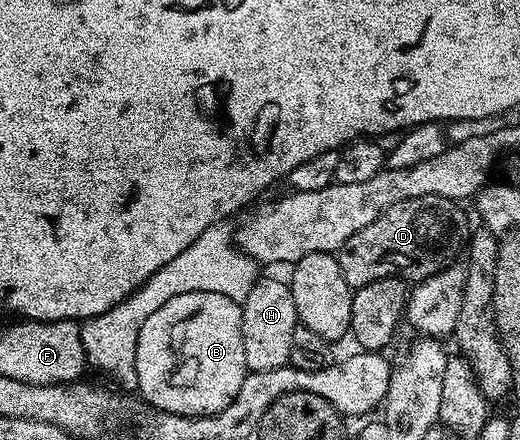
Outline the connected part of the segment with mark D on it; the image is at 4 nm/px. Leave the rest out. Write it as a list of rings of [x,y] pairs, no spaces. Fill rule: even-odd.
[[[433,194],[390,204],[340,247],[338,257],[346,284],[355,291],[374,280],[397,276],[415,284],[453,265],[466,246],[464,214],[456,206],[453,199]]]

